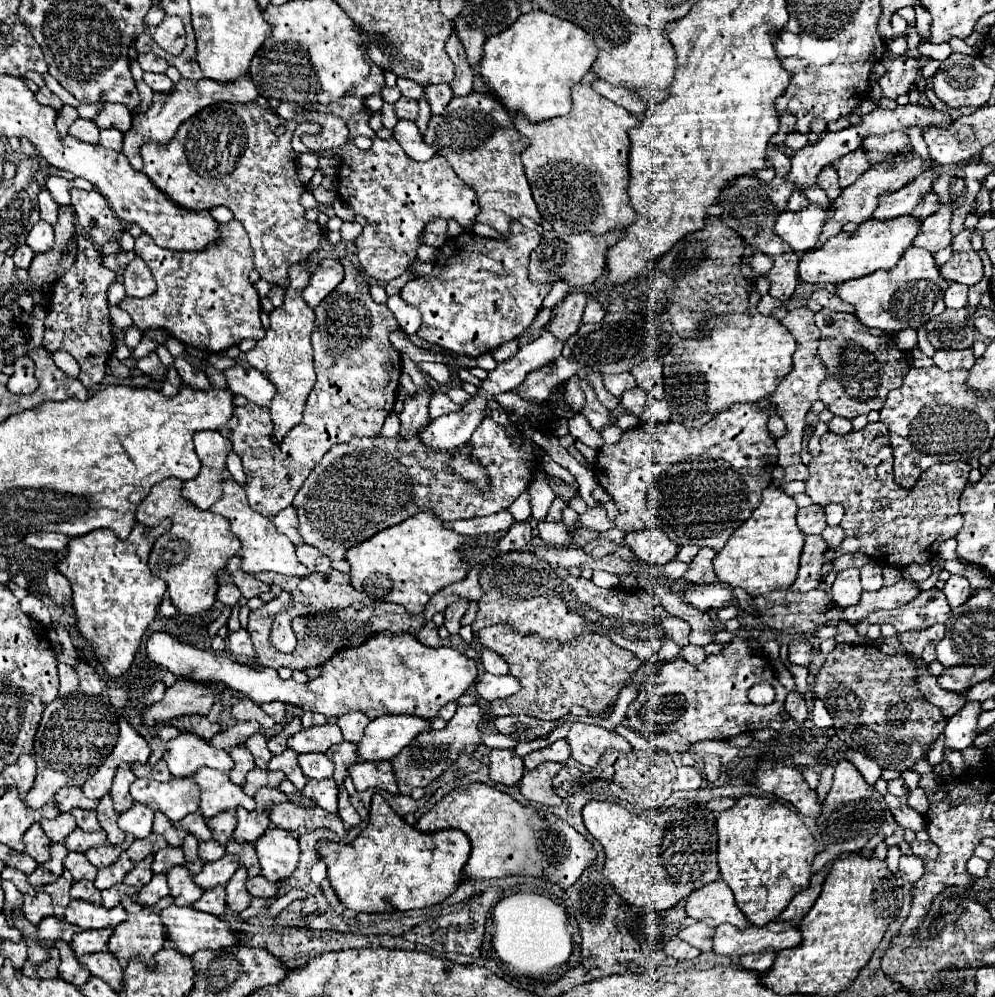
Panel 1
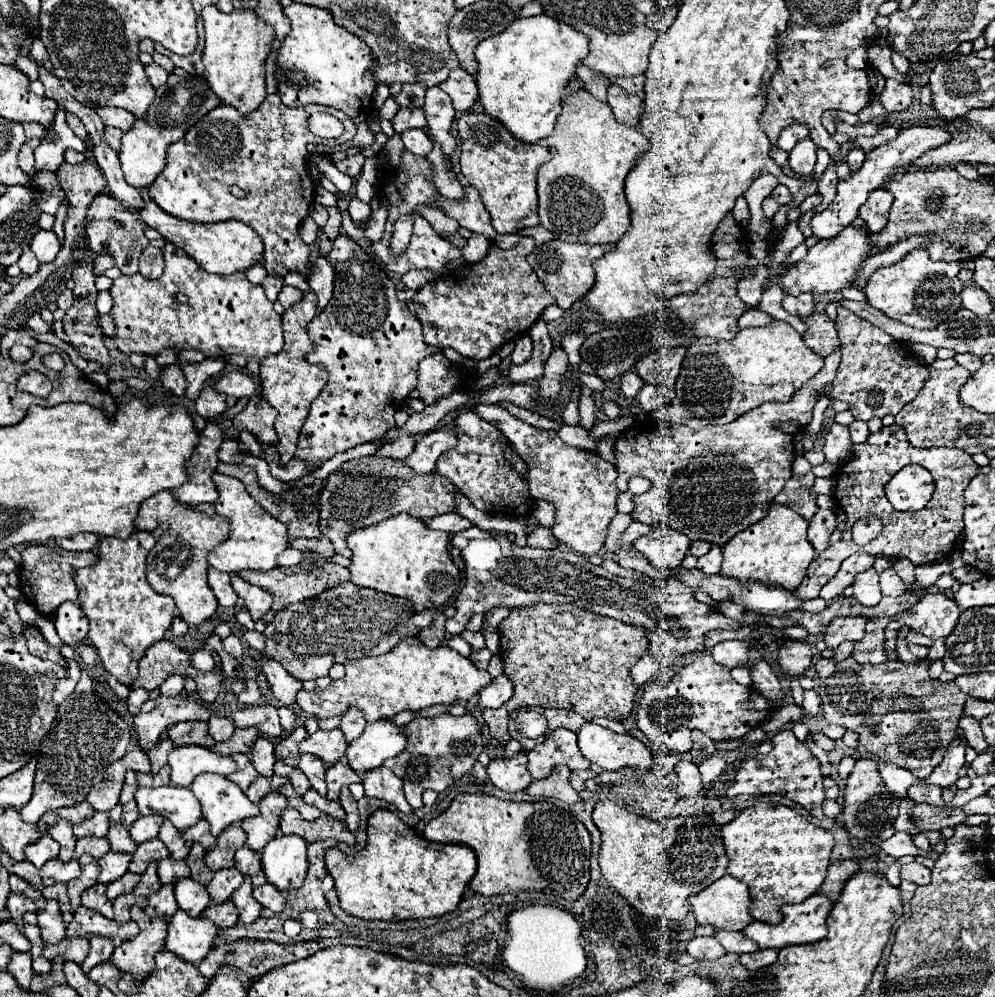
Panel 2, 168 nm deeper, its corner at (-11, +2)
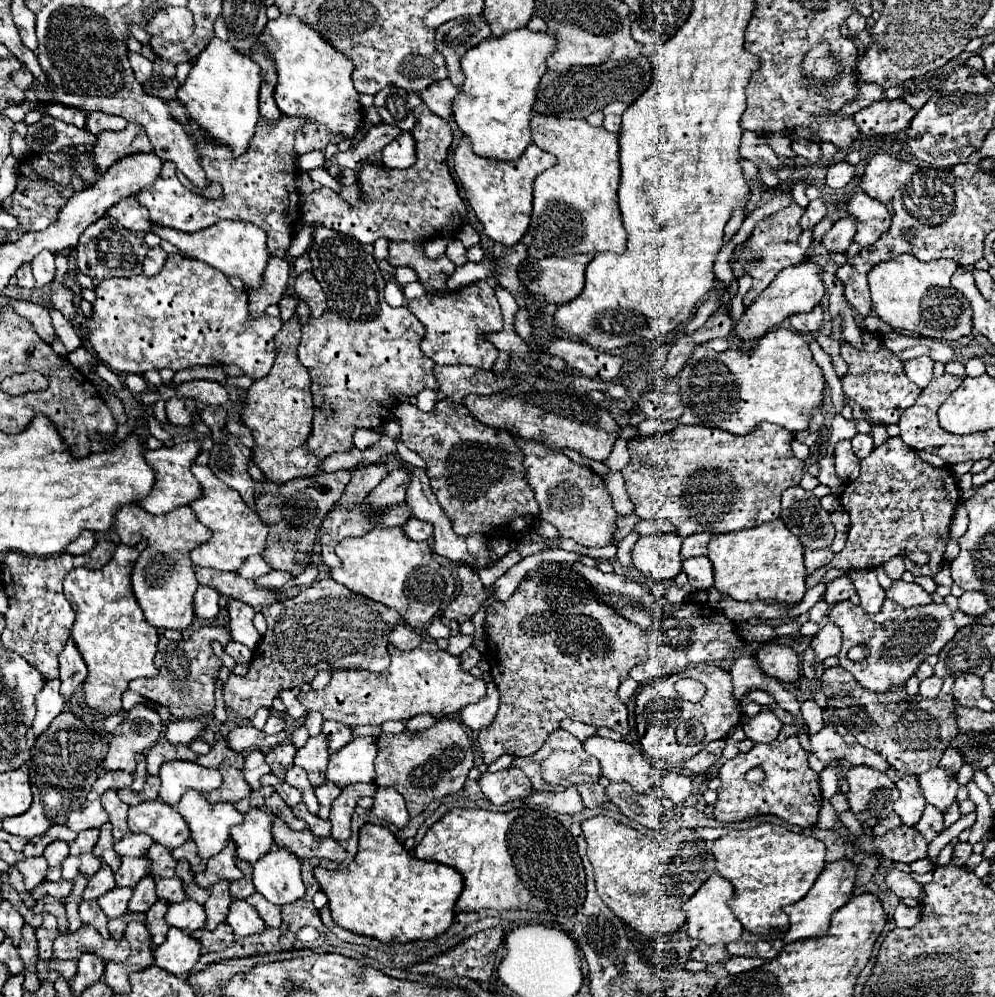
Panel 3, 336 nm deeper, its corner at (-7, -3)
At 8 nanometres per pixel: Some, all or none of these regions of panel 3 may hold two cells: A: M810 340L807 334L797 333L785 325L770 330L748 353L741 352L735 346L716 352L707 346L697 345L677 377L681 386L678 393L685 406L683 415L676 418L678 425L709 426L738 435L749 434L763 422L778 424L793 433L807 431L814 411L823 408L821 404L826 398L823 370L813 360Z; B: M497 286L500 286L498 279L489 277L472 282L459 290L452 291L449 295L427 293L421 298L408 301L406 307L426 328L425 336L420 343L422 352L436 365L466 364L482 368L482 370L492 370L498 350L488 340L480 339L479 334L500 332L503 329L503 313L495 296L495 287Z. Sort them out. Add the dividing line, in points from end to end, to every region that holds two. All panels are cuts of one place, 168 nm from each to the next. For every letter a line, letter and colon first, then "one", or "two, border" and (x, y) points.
A: one
B: one

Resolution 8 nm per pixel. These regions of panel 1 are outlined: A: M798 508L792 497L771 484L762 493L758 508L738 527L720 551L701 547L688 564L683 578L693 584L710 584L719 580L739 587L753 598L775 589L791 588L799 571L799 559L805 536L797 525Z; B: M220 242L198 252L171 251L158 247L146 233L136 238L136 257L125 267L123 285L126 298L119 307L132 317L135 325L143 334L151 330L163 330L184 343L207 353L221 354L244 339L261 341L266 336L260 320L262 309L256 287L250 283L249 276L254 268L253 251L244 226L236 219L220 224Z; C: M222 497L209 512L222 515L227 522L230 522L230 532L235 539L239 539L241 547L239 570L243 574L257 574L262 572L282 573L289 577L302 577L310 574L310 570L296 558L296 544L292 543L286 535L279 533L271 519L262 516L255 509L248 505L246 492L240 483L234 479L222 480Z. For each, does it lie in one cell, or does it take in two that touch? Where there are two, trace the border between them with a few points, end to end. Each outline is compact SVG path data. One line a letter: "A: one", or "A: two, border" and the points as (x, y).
A: two, border (716, 552), (711, 559), (711, 563), (718, 580)
B: two, border (136, 254), (147, 265), (155, 280), (156, 289), (148, 297), (127, 296)
C: one

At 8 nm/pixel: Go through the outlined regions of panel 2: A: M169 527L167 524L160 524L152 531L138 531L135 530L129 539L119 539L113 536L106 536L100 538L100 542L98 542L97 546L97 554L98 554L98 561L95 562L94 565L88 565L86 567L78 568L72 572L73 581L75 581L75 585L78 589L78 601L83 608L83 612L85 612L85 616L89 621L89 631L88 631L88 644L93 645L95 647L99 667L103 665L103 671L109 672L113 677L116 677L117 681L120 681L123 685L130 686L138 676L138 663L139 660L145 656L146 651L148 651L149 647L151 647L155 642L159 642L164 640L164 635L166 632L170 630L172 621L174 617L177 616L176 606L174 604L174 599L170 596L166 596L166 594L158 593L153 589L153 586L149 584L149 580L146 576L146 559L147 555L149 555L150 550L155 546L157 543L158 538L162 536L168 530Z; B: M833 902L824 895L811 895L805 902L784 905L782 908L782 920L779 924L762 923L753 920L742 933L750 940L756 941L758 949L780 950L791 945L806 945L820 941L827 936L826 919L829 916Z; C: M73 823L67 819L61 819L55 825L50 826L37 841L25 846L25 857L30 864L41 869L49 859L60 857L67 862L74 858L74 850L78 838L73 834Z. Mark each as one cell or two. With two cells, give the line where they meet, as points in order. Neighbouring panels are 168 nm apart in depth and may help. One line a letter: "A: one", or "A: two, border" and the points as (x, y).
A: one
B: one
C: two, border (48, 832), (59, 846), (58, 855)

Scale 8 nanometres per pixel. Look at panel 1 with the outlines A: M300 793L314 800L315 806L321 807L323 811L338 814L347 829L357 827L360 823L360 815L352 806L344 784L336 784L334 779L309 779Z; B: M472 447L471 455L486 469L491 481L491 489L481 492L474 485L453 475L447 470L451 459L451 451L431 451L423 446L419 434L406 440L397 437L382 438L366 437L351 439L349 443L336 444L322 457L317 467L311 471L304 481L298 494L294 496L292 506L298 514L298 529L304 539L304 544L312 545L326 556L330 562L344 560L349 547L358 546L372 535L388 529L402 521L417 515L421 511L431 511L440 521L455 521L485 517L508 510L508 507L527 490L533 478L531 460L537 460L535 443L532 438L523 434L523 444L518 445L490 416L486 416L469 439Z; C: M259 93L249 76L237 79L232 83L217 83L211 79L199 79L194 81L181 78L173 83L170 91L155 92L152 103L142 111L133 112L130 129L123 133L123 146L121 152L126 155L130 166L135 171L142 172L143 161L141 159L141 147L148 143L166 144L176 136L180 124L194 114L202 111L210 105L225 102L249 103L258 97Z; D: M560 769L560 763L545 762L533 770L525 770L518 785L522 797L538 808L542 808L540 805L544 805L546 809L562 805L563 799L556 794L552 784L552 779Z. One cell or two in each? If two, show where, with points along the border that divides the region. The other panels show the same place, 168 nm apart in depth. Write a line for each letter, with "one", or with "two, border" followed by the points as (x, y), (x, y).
A: two, border (337, 784), (337, 799), (337, 813)
B: one
C: one
D: one

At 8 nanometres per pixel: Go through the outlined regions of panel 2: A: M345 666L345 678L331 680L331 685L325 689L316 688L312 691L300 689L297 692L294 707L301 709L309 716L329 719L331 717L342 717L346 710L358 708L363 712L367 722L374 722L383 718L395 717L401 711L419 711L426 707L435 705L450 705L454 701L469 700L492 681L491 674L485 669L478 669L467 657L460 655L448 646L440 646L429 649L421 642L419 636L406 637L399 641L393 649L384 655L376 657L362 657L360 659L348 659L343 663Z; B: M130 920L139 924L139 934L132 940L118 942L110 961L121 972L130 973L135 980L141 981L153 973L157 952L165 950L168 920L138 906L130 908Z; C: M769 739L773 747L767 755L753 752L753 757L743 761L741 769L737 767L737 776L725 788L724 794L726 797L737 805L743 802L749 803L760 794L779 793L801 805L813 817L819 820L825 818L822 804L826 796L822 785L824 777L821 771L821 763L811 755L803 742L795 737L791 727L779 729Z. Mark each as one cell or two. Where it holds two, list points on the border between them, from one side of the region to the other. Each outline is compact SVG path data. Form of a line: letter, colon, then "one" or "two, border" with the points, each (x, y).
A: one
B: one
C: one

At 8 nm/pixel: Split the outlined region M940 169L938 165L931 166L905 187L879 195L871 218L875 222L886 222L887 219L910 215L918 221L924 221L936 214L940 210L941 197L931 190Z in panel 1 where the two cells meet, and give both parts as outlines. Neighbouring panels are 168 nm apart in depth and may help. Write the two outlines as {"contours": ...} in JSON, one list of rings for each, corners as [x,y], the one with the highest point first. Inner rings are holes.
{"contours":[[[[938,165],[931,166],[931,169],[924,171],[905,187],[879,195],[871,218],[875,222],[886,222],[887,219],[910,215],[922,195],[932,190],[932,184],[937,180],[940,169]]],[[[934,191],[926,192],[926,195],[922,195],[918,204],[912,209],[910,216],[918,221],[924,221],[940,210],[940,202],[941,197],[938,197]]]]}

